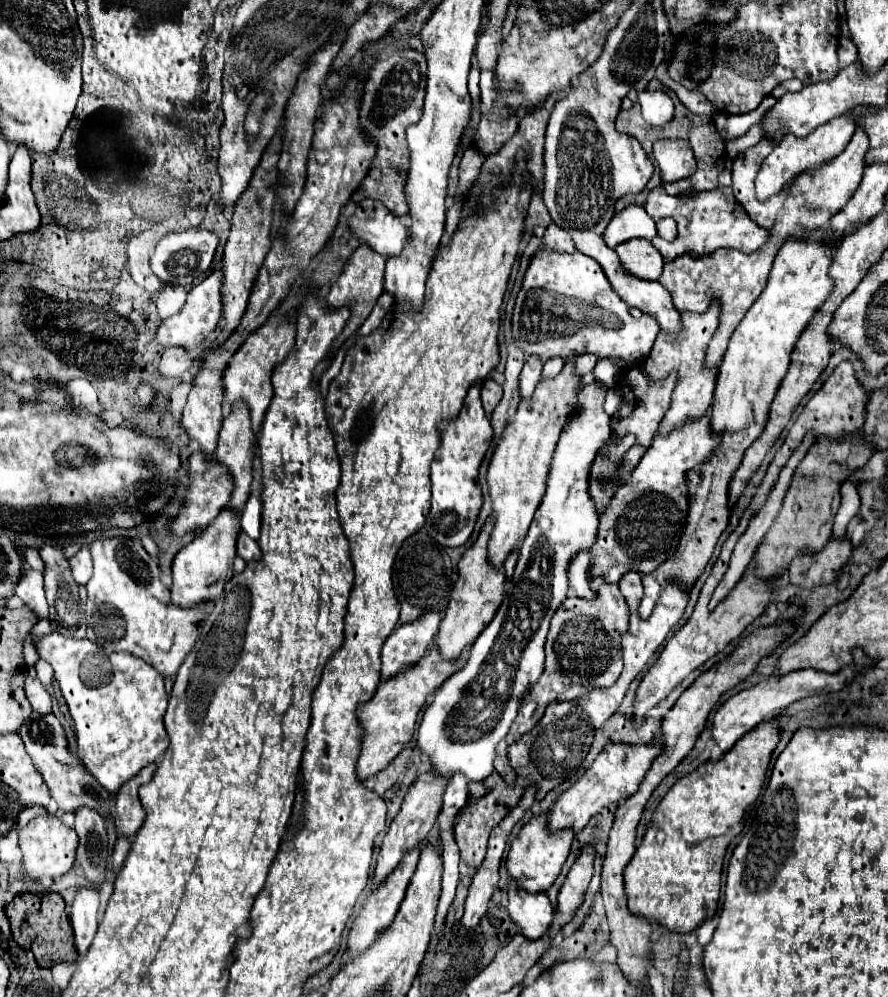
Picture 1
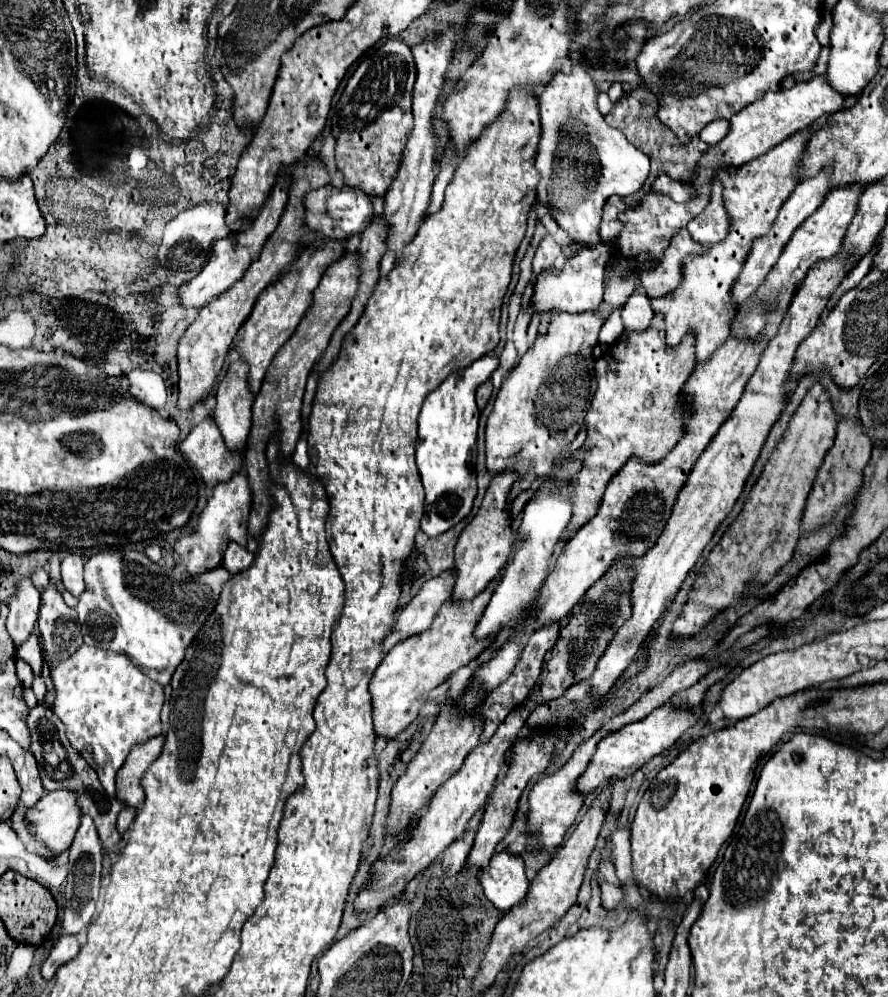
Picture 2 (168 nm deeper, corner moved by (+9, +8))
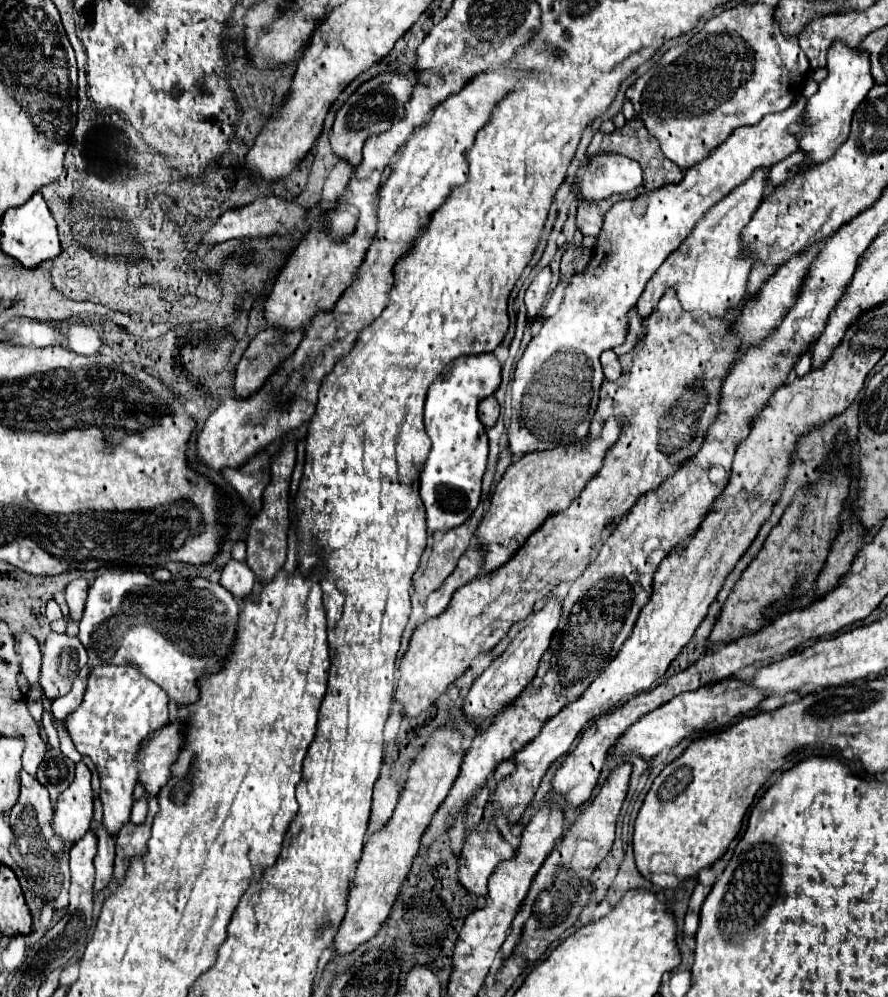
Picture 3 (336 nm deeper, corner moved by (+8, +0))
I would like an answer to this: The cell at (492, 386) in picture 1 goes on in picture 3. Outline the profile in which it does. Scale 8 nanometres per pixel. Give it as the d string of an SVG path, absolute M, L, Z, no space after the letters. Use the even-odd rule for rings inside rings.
M491 395L489 399L483 399L483 401L479 403L479 419L481 419L481 423L489 429L489 427L495 425L497 417L499 417L499 403L497 403L497 399Z

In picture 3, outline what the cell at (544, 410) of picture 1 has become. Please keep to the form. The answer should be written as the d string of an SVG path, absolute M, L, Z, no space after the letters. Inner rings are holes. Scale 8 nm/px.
M799 97L793 103L793 107L781 113L765 115L765 119L761 119L761 123L753 127L739 127L721 147L717 147L717 151L713 151L709 159L705 159L705 163L699 163L695 169L689 169L683 175L681 183L675 183L675 185L671 183L661 189L637 195L631 201L619 201L605 213L605 223L601 227L589 265L581 273L573 275L565 291L561 309L557 311L557 315L547 317L543 321L539 333L531 339L523 357L517 361L515 377L511 385L511 393L513 393L511 407L515 411L507 427L509 447L515 457L573 441L573 439L567 439L567 435L585 437L589 433L589 423L593 419L593 411L597 409L599 389L603 383L603 369L599 363L599 355L625 341L625 335L629 329L627 313L637 305L637 299L643 293L647 281L669 257L669 253L673 253L685 241L689 231L709 211L709 207L713 207L713 203L721 201L729 191L733 191L737 185L749 179L755 169L771 169L773 165L789 157L793 151L797 151L797 139L787 133L787 127L801 119L805 111L805 101L807 101L805 97Z

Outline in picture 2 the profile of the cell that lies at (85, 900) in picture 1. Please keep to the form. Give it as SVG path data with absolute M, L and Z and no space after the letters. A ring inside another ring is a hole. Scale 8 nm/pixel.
M62 935L62 937L58 937L54 949L50 951L48 959L42 965L42 977L50 981L56 975L56 971L78 953L78 949L80 949L80 945L78 945L78 941L76 941L74 935Z

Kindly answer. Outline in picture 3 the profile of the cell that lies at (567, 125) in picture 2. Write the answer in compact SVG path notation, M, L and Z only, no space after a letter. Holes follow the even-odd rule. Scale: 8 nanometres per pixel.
M597 155L585 163L577 193L585 199L607 199L615 193L629 193L643 185L639 163L623 155Z

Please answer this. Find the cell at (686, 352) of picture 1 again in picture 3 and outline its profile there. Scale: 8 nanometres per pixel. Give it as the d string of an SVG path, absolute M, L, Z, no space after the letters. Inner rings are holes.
M755 171L745 183L741 183L739 187L735 187L725 199L721 199L717 205L713 205L705 217L695 225L695 229L687 235L687 239L681 243L681 247L677 251L673 251L673 255L669 255L669 259L657 269L657 273L653 275L653 279L649 279L643 295L639 297L637 309L643 317L647 317L653 307L657 305L657 301L661 299L661 295L665 293L667 287L673 287L679 295L681 305L685 307L685 311L709 311L711 315L725 315L725 311L729 311L731 307L739 305L745 297L745 283L751 271L751 259L743 259L741 255L741 229L749 223L749 219L753 217L755 209L759 207L759 201L763 199L763 189L765 189L765 181L767 181L767 171Z

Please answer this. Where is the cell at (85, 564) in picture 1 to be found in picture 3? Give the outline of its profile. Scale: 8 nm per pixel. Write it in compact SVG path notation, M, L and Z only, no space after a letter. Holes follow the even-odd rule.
M73 579L67 585L65 599L69 605L69 615L73 619L81 619L83 609L85 609L85 601L87 601L87 591L89 591L89 583L85 579Z

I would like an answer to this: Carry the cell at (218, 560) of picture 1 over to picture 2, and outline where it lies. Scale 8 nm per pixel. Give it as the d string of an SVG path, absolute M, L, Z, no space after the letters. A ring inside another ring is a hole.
M244 473L234 475L228 483L220 483L214 487L212 497L208 499L204 511L198 517L198 525L190 535L184 535L174 545L174 563L182 565L190 575L202 575L206 571L216 569L222 563L222 555L226 551L228 541L246 541L248 535L248 507L252 503L252 493L248 491L248 477ZM244 519L244 529L242 529Z

